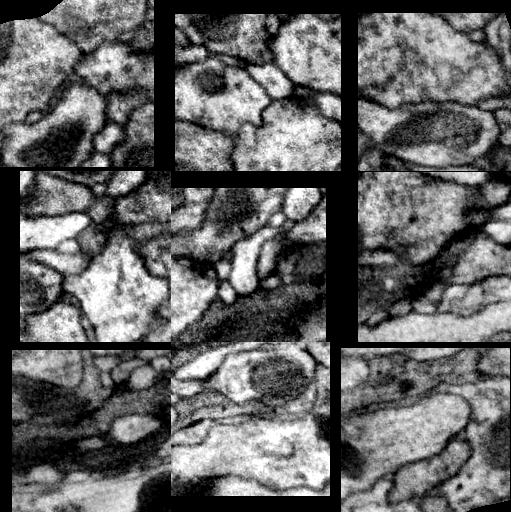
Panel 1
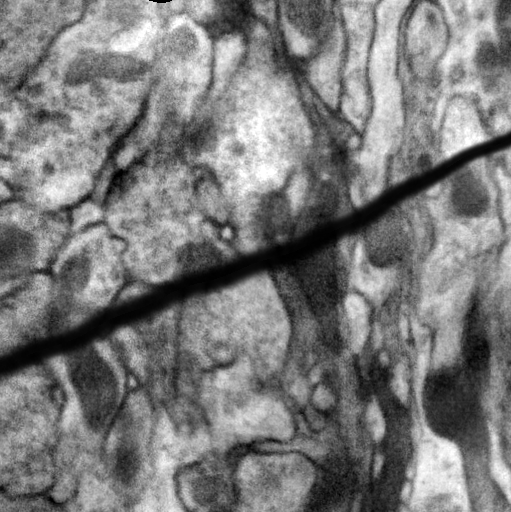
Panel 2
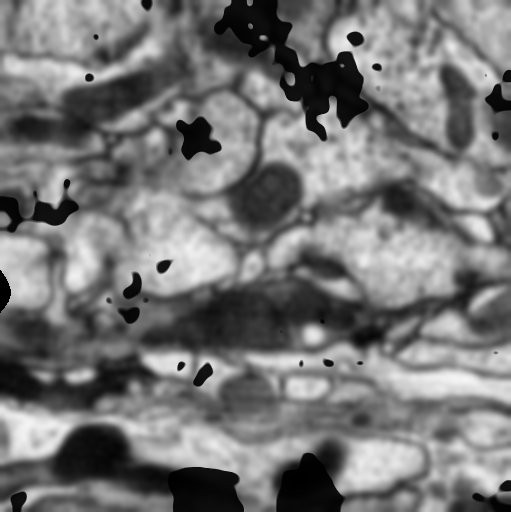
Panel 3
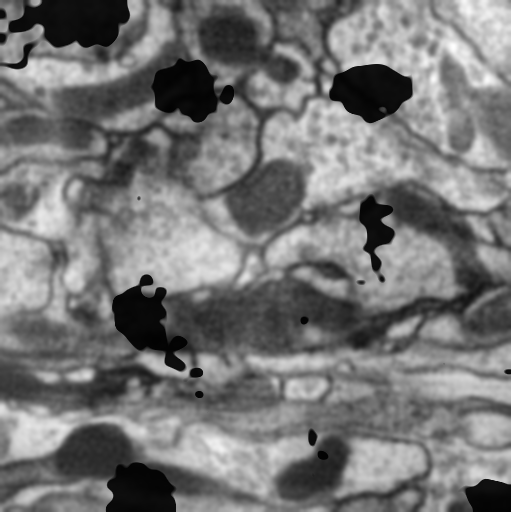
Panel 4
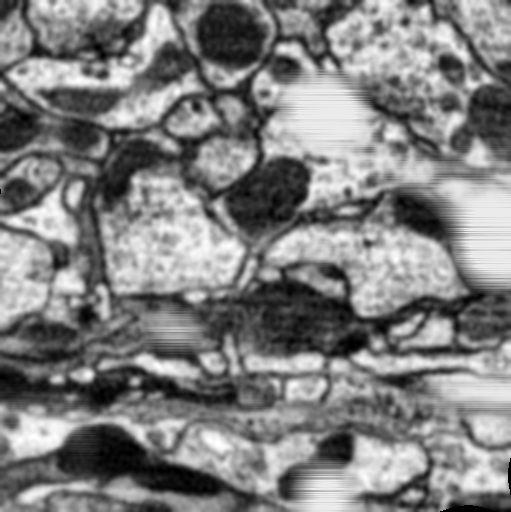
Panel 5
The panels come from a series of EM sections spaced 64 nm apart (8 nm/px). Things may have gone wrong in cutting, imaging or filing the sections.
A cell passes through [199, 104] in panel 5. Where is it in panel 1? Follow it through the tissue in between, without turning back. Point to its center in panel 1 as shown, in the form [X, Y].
[113, 135]

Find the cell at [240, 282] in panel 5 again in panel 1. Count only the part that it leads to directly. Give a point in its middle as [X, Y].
[244, 278]

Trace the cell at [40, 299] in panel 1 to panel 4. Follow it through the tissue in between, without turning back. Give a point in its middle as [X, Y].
[11, 192]

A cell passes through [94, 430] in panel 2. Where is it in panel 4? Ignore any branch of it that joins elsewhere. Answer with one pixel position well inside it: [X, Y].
[127, 95]

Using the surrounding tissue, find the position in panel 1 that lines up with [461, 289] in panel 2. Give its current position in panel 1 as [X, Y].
[252, 459]

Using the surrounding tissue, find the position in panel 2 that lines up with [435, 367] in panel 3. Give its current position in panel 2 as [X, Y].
[368, 89]

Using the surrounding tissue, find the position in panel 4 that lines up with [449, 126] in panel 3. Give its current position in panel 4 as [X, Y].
[449, 126]

